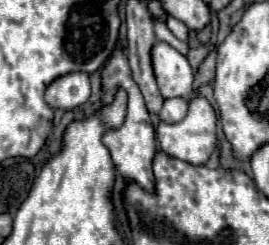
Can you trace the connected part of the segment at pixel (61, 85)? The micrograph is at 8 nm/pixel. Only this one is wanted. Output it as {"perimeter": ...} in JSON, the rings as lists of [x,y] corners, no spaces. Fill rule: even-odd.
{"perimeter":[[[68,73],[54,79],[46,89],[46,103],[52,109],[74,109],[86,103],[90,97],[88,73]]]}

